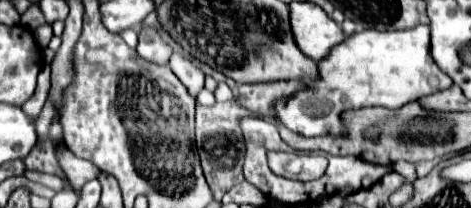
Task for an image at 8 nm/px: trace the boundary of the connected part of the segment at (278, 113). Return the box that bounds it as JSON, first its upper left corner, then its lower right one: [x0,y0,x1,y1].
[275,25,453,137]

